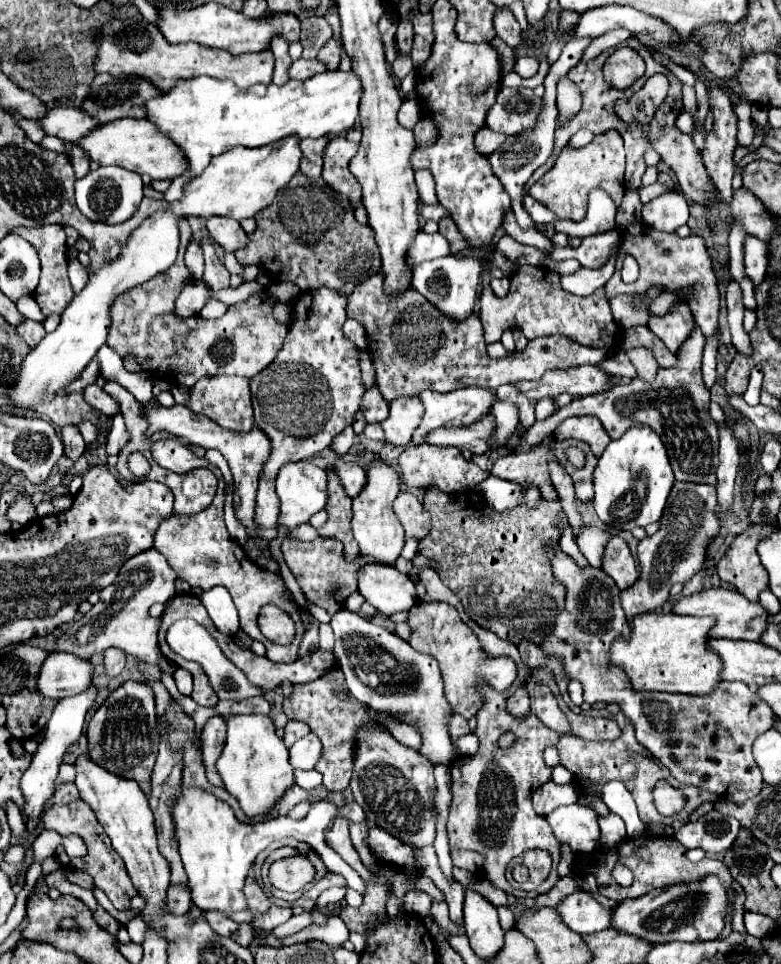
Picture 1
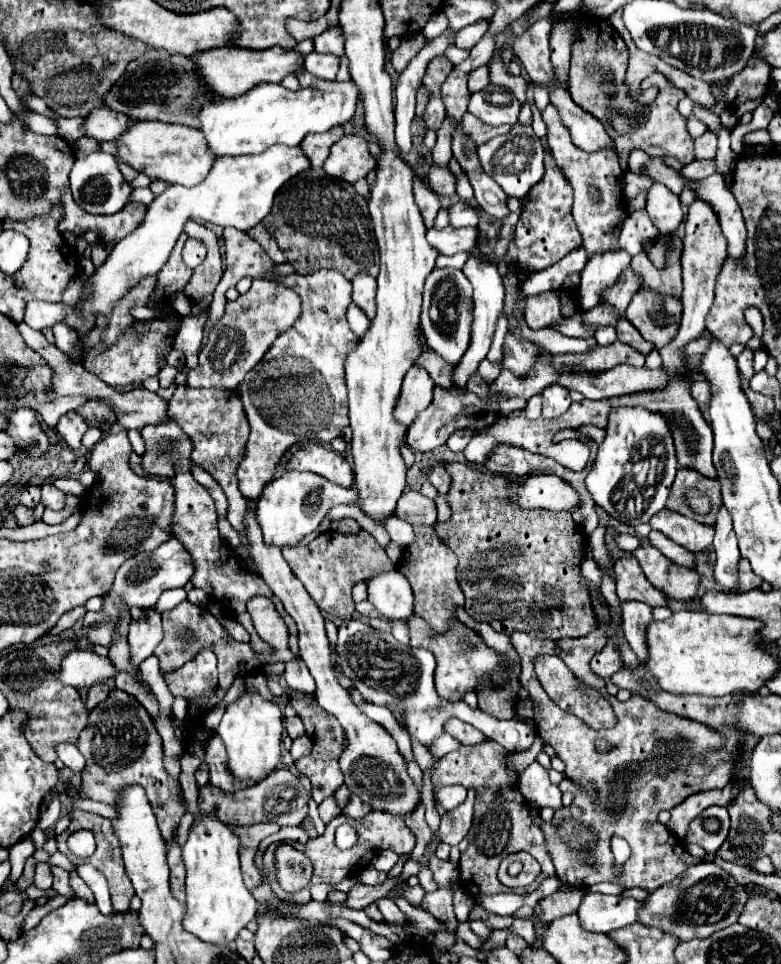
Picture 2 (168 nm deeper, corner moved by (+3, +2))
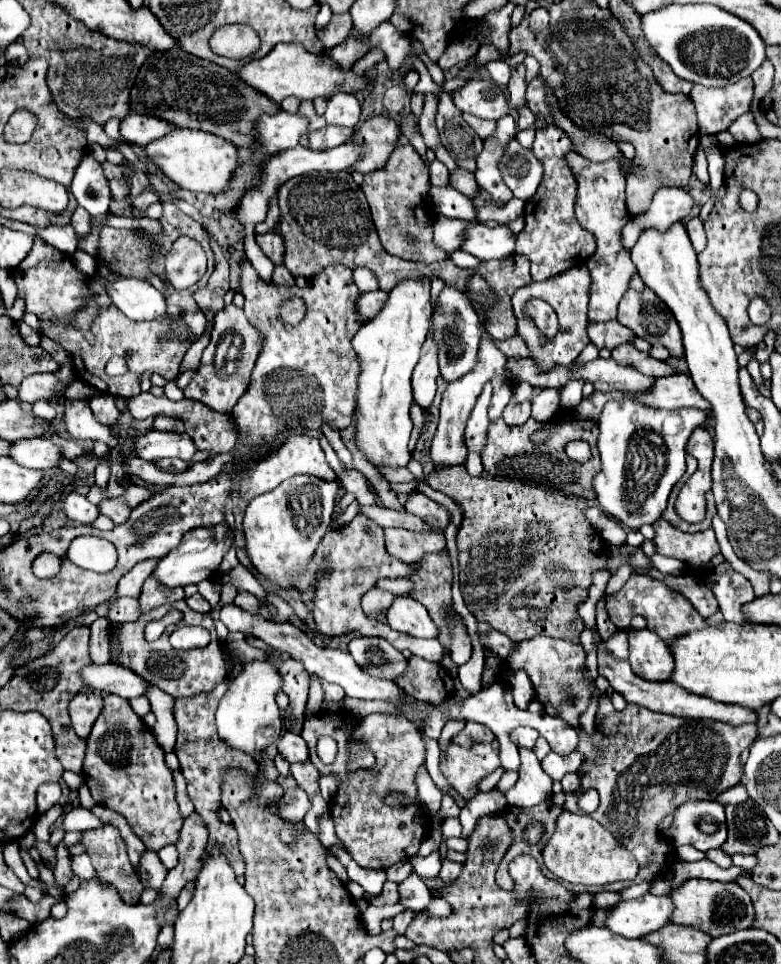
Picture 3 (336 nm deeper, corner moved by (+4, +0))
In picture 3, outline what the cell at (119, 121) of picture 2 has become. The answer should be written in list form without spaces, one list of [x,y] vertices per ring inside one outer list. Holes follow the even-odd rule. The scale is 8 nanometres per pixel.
[[[129,114],[121,120],[121,138],[129,144],[143,146],[151,140],[159,140],[159,136],[167,136],[167,132],[173,132],[175,128],[175,124],[167,124],[167,120],[159,120],[155,116]]]

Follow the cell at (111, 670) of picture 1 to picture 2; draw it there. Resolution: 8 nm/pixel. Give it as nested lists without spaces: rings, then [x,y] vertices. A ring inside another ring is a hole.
[[[96,684],[88,690],[88,700],[86,700],[86,708],[92,710],[94,706],[98,706],[100,702],[104,702],[110,694],[110,688],[106,684]]]

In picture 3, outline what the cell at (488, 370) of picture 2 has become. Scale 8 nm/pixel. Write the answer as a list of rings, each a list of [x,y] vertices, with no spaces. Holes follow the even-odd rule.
[[[487,382],[483,386],[481,396],[477,398],[477,404],[471,412],[471,418],[467,422],[467,430],[465,430],[465,440],[467,440],[467,448],[469,452],[483,452],[483,444],[487,444],[487,428],[489,428],[489,418],[487,418],[487,406],[491,400],[491,384]]]

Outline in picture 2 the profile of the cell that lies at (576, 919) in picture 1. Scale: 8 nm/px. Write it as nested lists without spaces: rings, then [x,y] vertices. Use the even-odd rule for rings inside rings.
[[[584,894],[578,906],[580,926],[588,932],[610,932],[636,922],[636,910],[640,902],[622,896],[604,894]]]

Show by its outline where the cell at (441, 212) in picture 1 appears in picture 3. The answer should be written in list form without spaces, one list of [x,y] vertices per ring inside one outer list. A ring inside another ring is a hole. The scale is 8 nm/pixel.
[[[509,200],[507,204],[501,204],[501,206],[495,206],[495,204],[485,204],[485,206],[479,206],[477,212],[479,212],[479,222],[497,222],[497,224],[509,224],[517,218],[523,216],[523,200]]]

